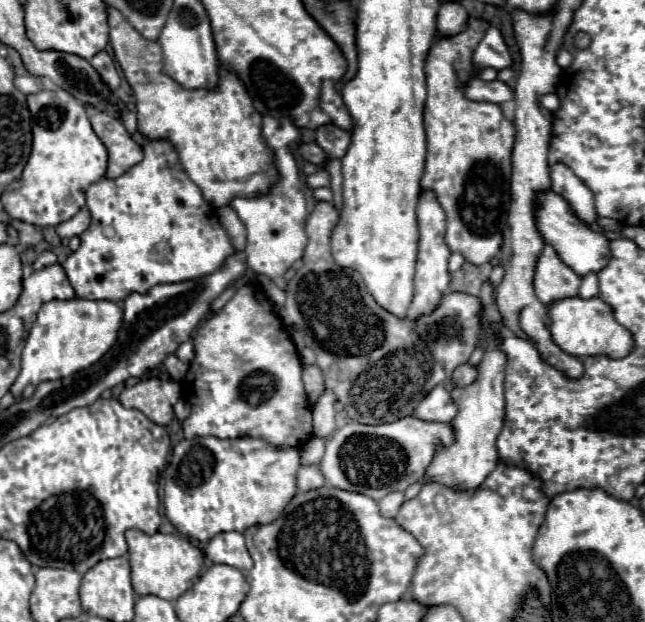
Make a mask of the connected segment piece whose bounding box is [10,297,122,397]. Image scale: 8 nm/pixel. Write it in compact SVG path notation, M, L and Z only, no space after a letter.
M68 299L68 301L50 301L44 303L38 311L30 335L22 351L22 371L10 393L20 397L26 385L38 385L42 381L70 377L90 365L94 365L102 355L116 343L118 331L122 327L122 307L114 301L94 301L94 299Z

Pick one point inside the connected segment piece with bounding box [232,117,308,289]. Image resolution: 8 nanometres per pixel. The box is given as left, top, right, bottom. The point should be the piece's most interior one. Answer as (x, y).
(276, 222)

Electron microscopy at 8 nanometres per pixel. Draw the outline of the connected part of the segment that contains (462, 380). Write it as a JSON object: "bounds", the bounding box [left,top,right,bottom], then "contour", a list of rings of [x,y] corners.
{"bounds":[450,363,477,387],"contour":[[[464,363],[462,367],[454,369],[454,375],[450,377],[450,381],[454,383],[454,387],[465,387],[473,383],[477,378],[477,368],[470,363]]]}

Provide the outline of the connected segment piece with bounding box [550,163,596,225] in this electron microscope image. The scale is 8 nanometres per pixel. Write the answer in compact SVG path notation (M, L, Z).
M556 163L550 167L550 179L552 191L568 201L572 213L584 223L592 225L596 221L592 191L564 163Z

